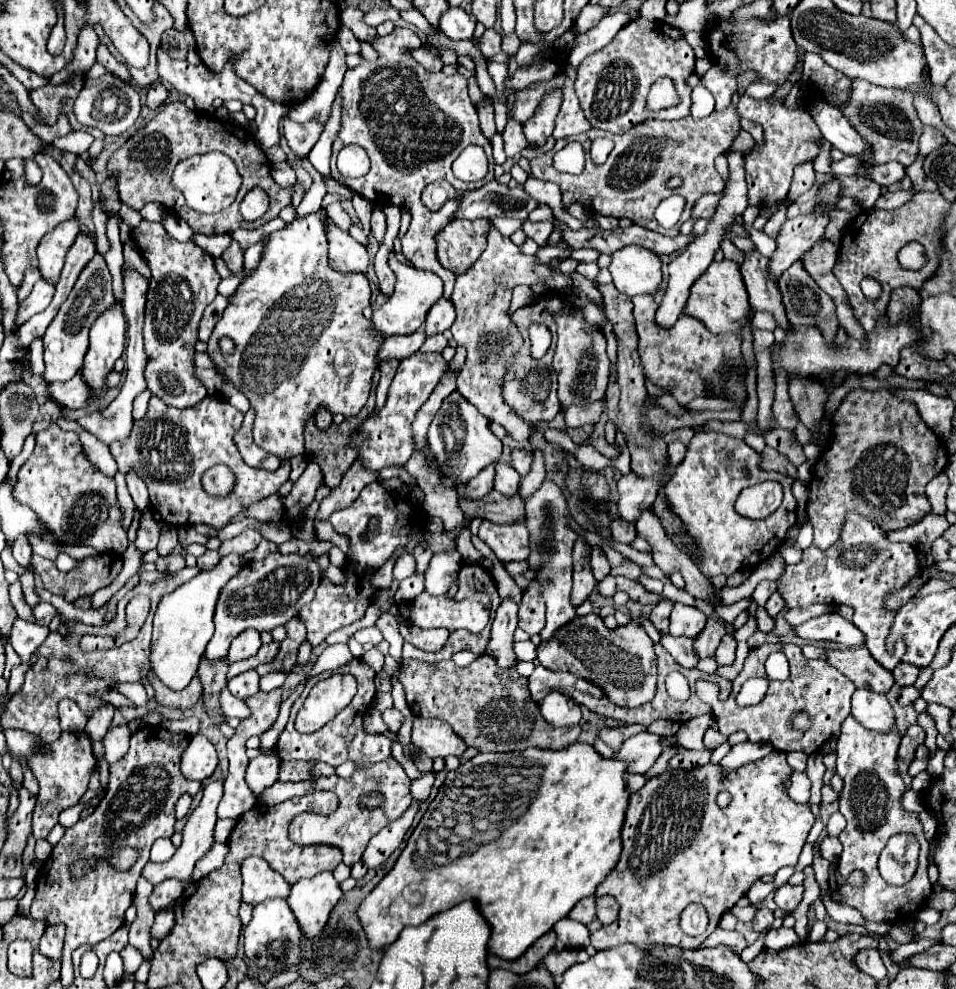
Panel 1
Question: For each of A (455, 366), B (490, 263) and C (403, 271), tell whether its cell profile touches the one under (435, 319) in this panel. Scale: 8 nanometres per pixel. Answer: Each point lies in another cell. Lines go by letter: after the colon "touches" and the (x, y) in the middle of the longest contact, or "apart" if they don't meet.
A: apart
B: touches (455, 312)
C: touches (428, 310)

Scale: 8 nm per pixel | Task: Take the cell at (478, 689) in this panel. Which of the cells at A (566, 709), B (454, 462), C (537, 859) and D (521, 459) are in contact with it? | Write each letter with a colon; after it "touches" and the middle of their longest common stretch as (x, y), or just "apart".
A: touches (550, 723)
B: apart
C: touches (546, 748)
D: apart

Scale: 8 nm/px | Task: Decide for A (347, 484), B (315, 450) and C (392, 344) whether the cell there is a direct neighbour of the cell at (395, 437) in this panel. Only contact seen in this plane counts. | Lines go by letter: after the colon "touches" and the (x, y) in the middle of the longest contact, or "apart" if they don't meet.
A: touches (364, 466)
B: touches (354, 431)
C: touches (409, 356)

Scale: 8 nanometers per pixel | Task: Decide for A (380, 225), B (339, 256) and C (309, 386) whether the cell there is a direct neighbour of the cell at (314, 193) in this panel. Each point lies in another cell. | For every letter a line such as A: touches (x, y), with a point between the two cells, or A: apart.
A: apart
B: apart
C: touches (308, 213)

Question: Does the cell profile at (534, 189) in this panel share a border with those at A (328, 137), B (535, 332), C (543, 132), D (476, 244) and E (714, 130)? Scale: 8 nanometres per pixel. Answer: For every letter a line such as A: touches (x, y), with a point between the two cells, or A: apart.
A: apart
B: apart
C: apart
D: apart
E: touches (556, 184)

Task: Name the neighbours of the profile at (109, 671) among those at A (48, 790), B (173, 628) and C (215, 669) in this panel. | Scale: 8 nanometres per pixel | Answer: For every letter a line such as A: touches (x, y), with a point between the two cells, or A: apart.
A: touches (56, 739)
B: touches (151, 663)
C: touches (201, 684)

